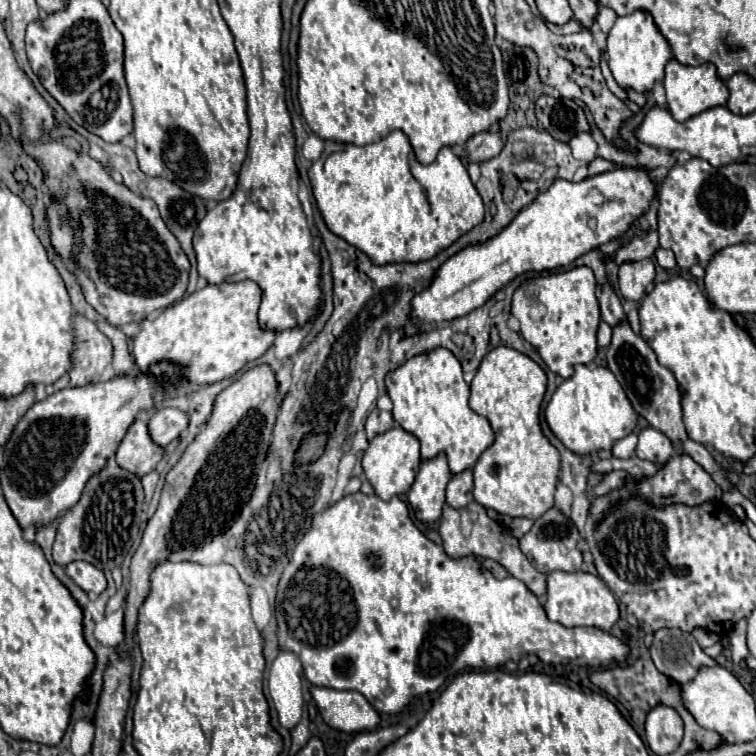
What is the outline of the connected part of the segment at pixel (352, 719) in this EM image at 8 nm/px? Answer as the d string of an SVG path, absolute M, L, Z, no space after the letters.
M312 687L312 699L316 701L322 719L340 731L358 733L370 731L380 723L380 715L358 691L338 691L330 687Z

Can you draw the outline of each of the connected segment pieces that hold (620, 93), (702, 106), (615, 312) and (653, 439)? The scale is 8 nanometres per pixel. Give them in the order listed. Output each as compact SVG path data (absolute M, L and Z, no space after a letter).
M600 49L600 69L602 69L602 75L606 79L606 85L620 100L625 101L628 99L625 91L617 84L612 76L612 73L608 66L608 61L606 61L606 51Z
M670 59L666 65L664 89L666 89L668 109L676 121L686 121L710 107L718 107L728 101L728 87L718 77L716 67L712 63L702 63L698 67L690 67L690 65L680 65L676 59Z
M610 283L598 285L598 303L600 303L602 319L610 327L614 327L622 319L626 319L626 313L622 311L622 301L618 299L618 295L616 295L616 291L614 291L614 287Z
M646 427L638 435L638 447L636 455L640 459L648 459L654 463L666 463L668 457L672 457L672 441L658 429Z

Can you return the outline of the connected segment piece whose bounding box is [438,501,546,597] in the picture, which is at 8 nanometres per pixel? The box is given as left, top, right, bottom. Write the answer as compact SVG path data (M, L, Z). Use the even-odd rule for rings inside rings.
M472 501L464 509L452 509L450 505L444 505L442 519L438 533L442 537L442 547L450 557L466 557L466 555L476 555L482 559L494 559L498 561L512 577L520 579L536 597L542 597L546 593L546 575L536 571L532 563L524 557L524 553L518 547L518 539L510 537L500 523L488 517L486 509Z

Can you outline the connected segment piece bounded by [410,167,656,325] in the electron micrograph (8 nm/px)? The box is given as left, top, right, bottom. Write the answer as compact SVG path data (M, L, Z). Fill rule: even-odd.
M618 167L608 173L598 173L598 175L586 177L580 183L556 179L552 183L552 187L548 191L540 193L528 207L524 207L518 213L518 217L502 233L498 233L496 237L488 239L482 245L466 247L460 253L456 253L454 257L450 257L438 269L430 287L412 299L412 321L410 323L412 325L418 325L418 323L434 325L434 323L452 321L456 317L464 317L464 315L472 313L474 309L482 307L498 289L502 289L506 283L510 283L514 277L518 277L526 271L540 273L540 271L552 271L552 269L570 265L576 257L580 257L580 255L584 255L584 253L588 253L612 239L622 237L636 223L636 219L648 211L654 195L656 195L656 185L650 179L650 171L644 167Z

